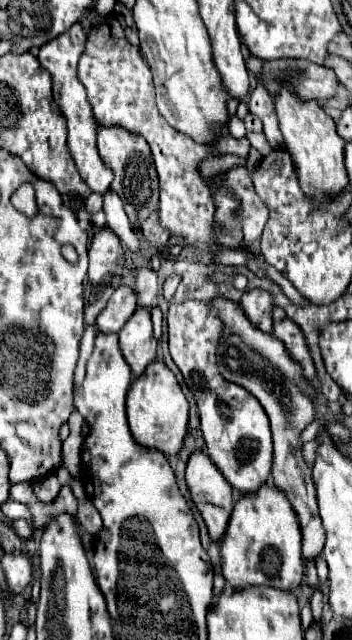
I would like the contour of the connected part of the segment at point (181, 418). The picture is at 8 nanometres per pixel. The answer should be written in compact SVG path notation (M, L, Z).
M153 360L145 368L145 374L131 382L131 388L127 392L127 420L133 438L143 446L151 446L167 456L173 456L181 450L187 430L187 418L189 404L175 374L165 366L165 362Z

